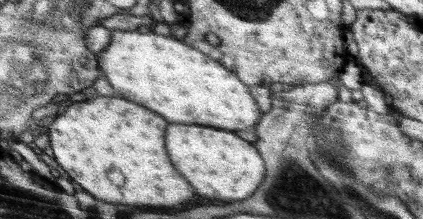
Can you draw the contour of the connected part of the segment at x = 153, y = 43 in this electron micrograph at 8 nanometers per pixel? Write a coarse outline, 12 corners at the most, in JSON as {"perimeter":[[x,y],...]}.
{"perimeter":[[115,30],[99,61],[170,122],[261,121],[233,71],[176,37]]}

